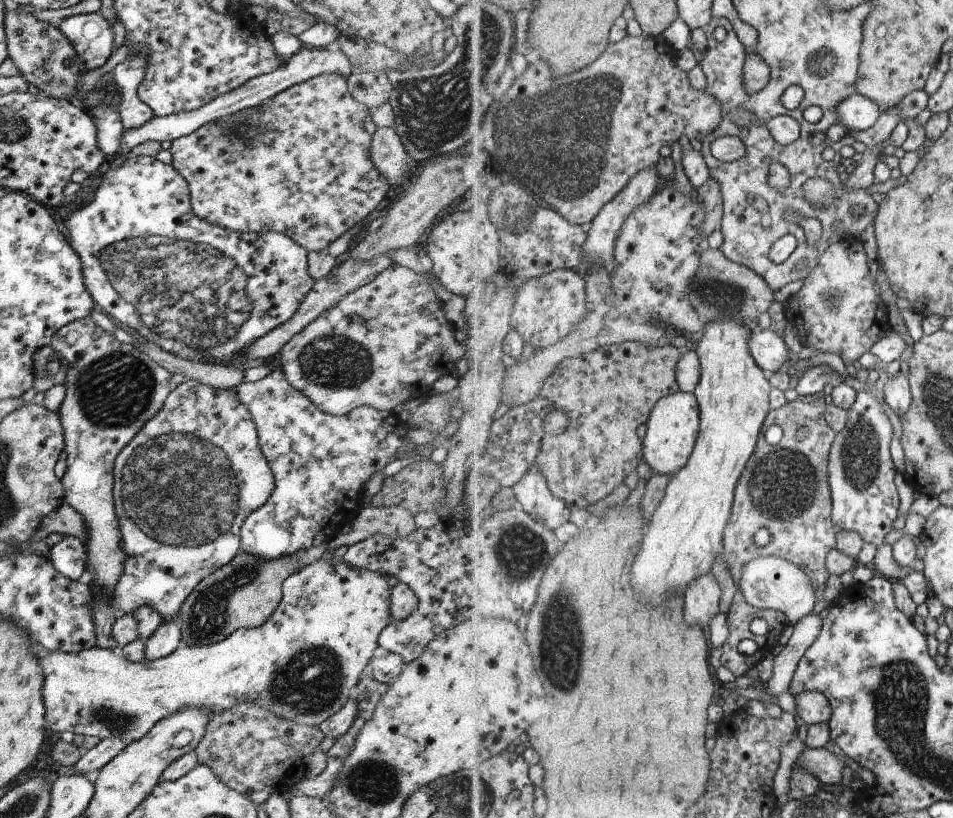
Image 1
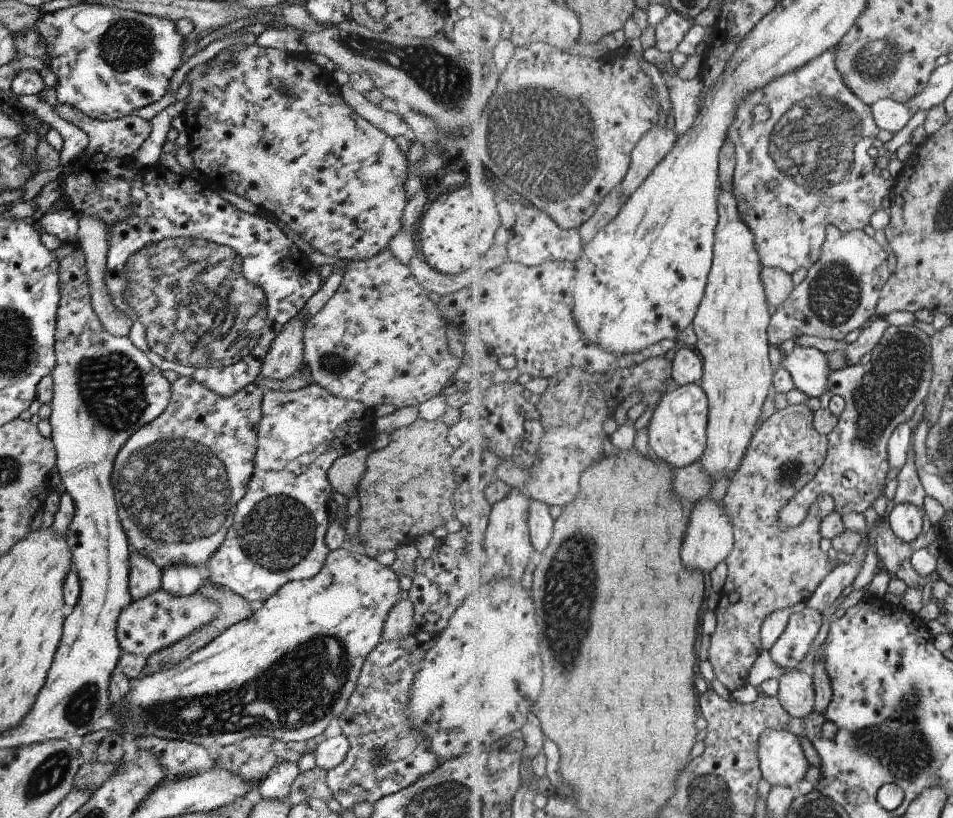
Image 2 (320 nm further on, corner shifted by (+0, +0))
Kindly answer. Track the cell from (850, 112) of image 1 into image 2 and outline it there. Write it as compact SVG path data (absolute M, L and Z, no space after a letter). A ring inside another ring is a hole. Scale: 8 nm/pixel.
M893 99L880 100L871 108L879 128L892 133L903 130L909 124L909 120L913 118L913 113L908 103L900 103Z

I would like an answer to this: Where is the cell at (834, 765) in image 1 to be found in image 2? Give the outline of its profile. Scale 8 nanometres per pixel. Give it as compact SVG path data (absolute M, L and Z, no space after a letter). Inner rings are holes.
M785 729L764 730L759 741L759 760L762 768L762 778L771 786L783 785L786 787L796 788L796 784L805 778L807 770L809 770L809 762L805 758L803 746L799 742L799 738Z

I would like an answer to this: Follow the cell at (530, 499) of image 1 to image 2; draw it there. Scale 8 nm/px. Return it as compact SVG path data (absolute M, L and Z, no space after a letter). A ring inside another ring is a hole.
M541 501L530 502L530 537L536 555L539 556L550 545L554 537L554 524L556 521L551 514L550 506Z

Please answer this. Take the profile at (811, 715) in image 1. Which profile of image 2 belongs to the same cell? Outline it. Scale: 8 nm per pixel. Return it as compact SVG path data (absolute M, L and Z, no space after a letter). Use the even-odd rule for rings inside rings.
M791 669L779 678L778 699L793 717L812 720L816 708L816 688L807 670Z

